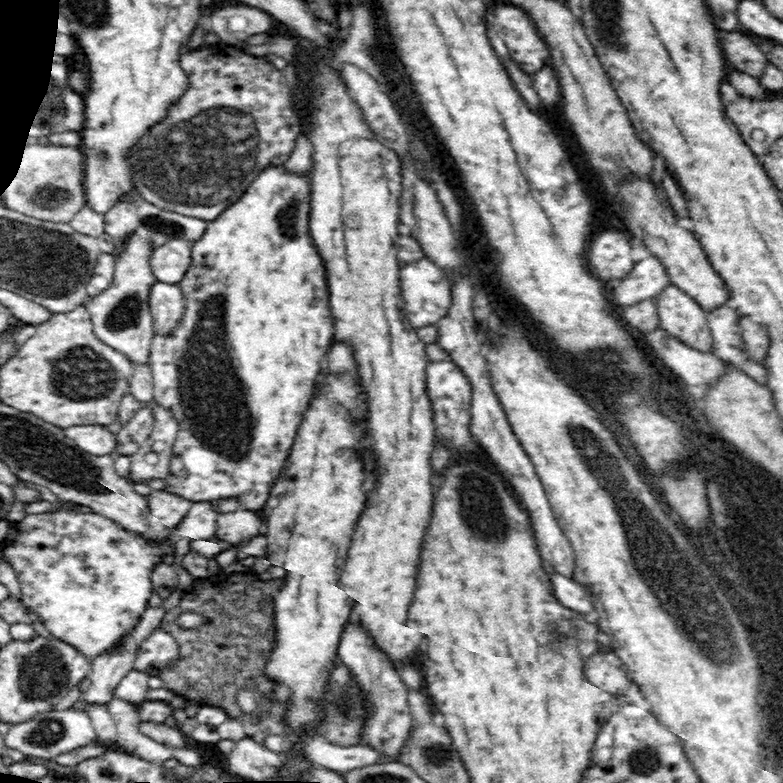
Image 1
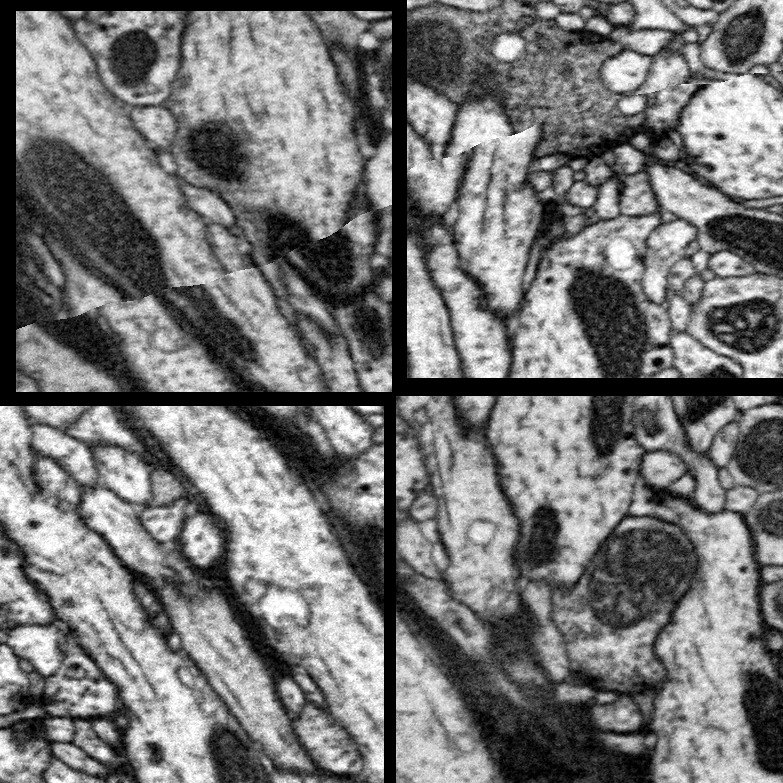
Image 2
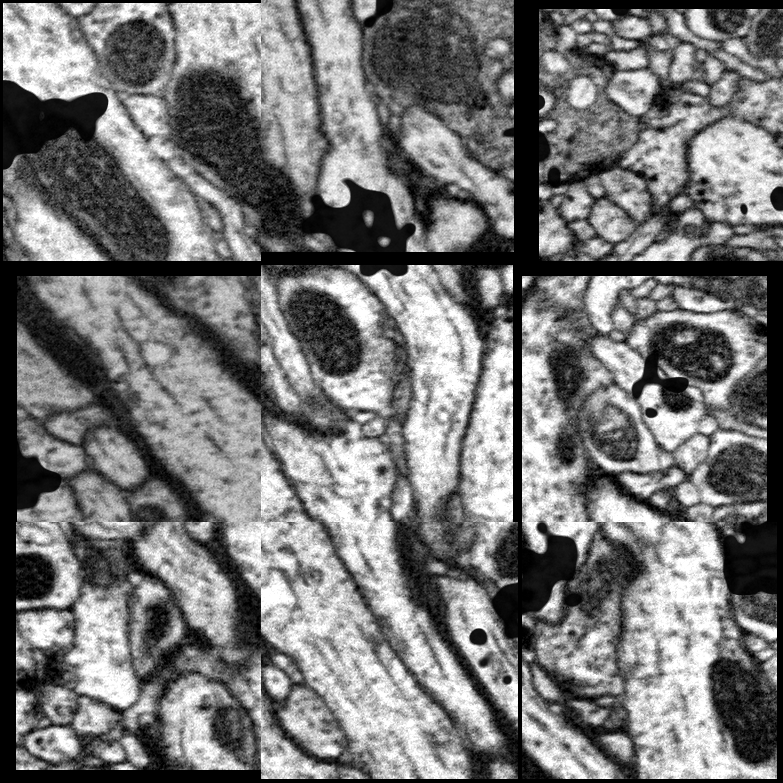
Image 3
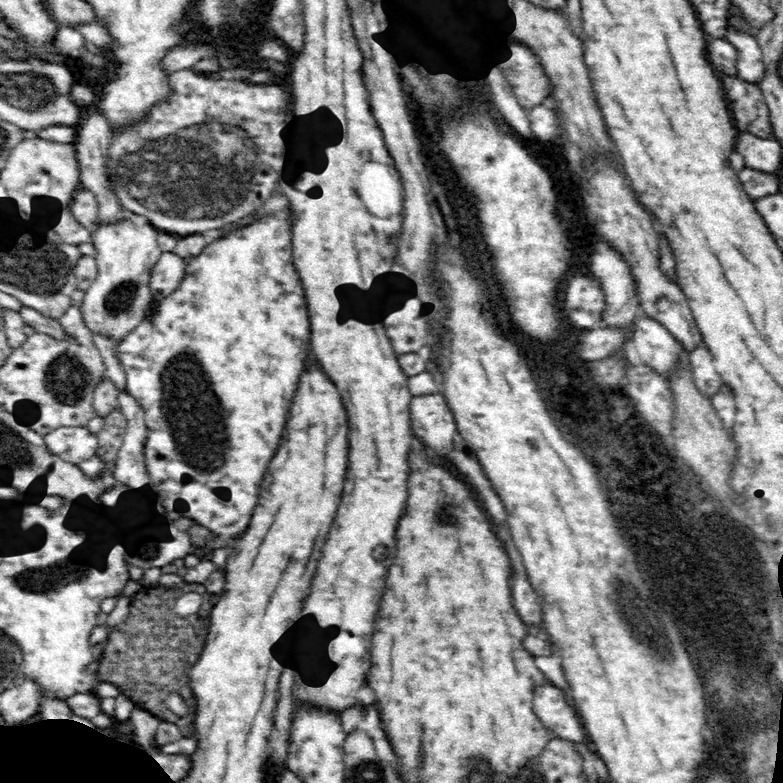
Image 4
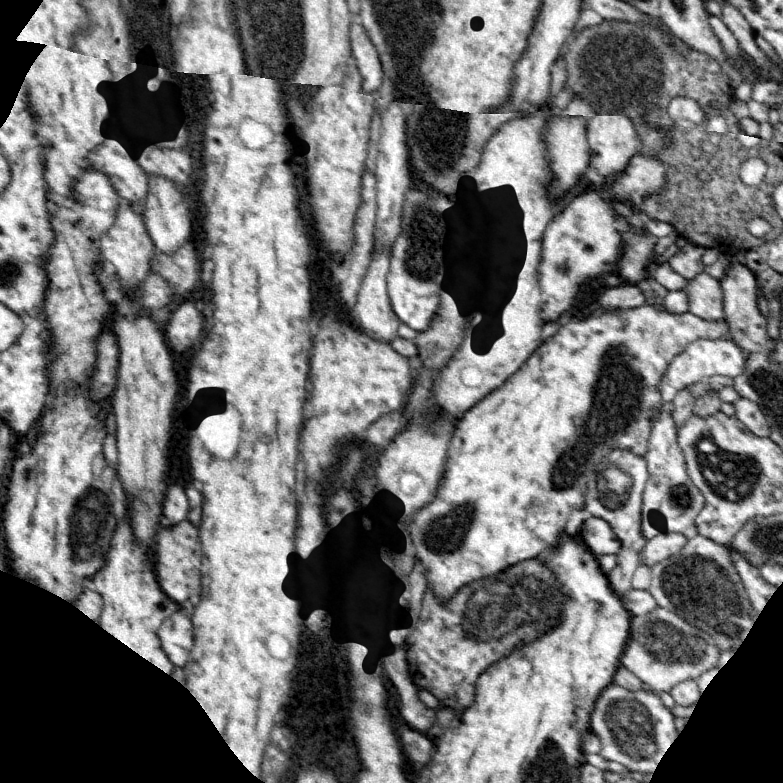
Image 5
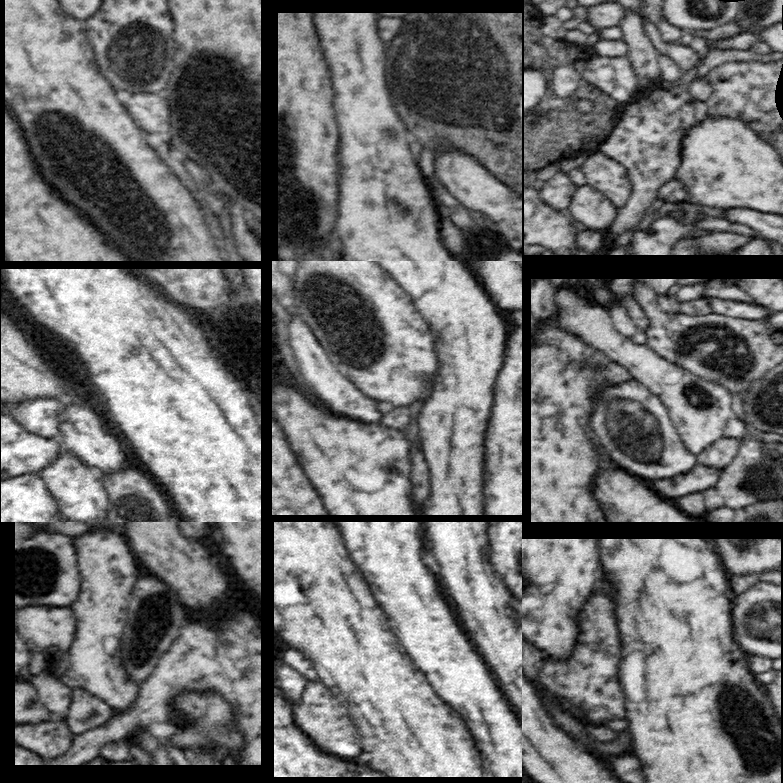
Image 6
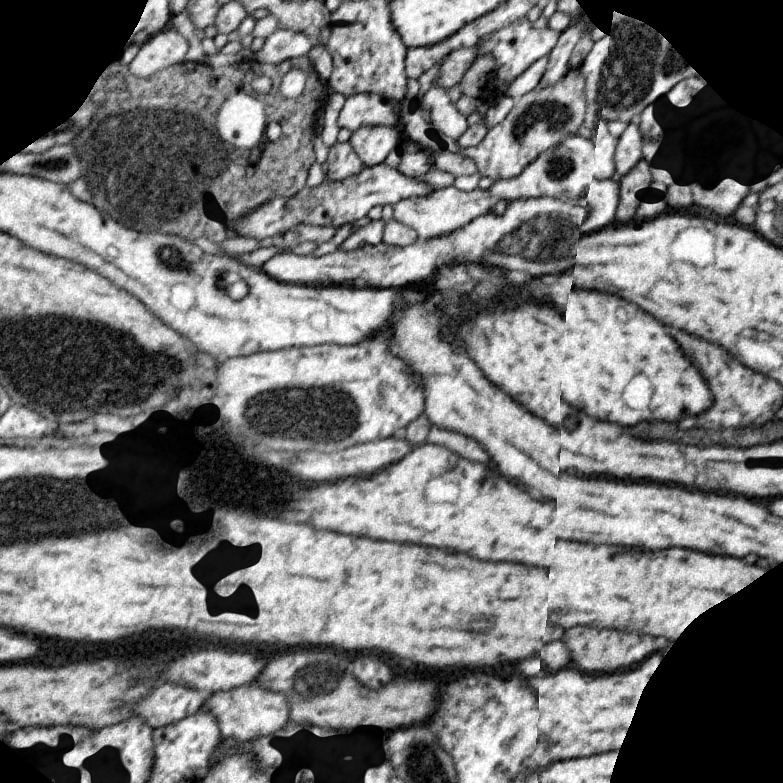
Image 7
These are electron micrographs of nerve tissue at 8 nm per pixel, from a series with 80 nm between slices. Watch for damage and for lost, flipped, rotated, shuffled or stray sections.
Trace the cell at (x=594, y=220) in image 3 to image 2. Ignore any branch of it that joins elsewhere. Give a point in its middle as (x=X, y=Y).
(x=637, y=199)

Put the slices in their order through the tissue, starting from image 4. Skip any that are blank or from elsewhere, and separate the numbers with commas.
4, 1, 2, 5, 3, 6, 7

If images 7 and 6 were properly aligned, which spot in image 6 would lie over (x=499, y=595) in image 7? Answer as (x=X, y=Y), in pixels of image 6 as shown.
(x=326, y=588)

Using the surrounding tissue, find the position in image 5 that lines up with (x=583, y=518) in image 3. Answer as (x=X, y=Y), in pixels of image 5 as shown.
(x=539, y=537)

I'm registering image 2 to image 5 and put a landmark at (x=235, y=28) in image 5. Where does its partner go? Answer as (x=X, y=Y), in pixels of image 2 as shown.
(x=89, y=261)

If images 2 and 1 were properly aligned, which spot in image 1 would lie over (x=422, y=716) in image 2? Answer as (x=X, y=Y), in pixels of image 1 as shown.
(x=434, y=42)

